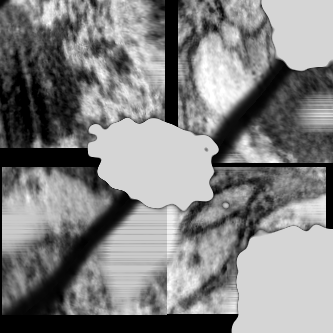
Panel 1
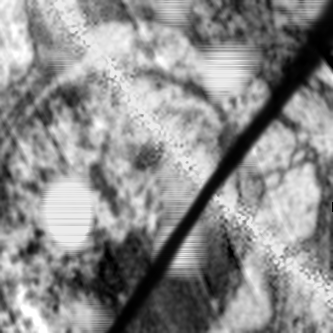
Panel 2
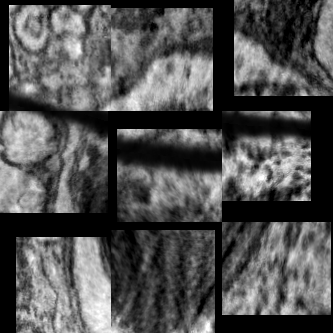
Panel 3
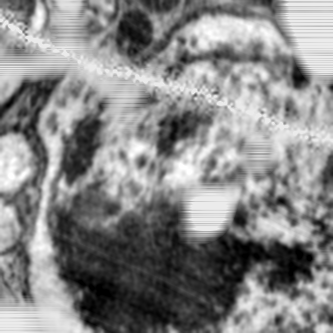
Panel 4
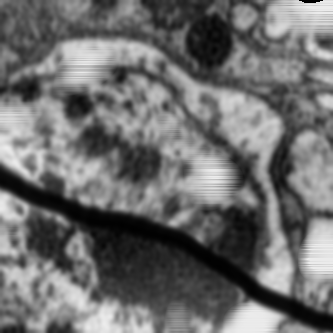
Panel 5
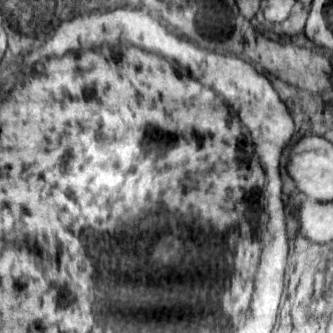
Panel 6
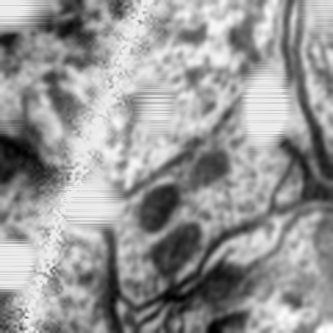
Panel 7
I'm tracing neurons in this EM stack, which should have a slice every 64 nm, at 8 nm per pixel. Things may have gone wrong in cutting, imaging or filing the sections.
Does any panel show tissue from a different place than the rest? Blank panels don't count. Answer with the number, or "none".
7

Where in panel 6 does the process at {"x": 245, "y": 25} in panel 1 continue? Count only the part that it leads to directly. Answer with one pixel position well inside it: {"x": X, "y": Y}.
{"x": 315, "y": 164}

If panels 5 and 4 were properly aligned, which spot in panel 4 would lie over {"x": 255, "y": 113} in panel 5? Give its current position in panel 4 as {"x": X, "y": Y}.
{"x": 63, "y": 89}

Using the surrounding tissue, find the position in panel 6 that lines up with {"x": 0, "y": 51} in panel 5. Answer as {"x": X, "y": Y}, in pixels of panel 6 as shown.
{"x": 9, "y": 38}

